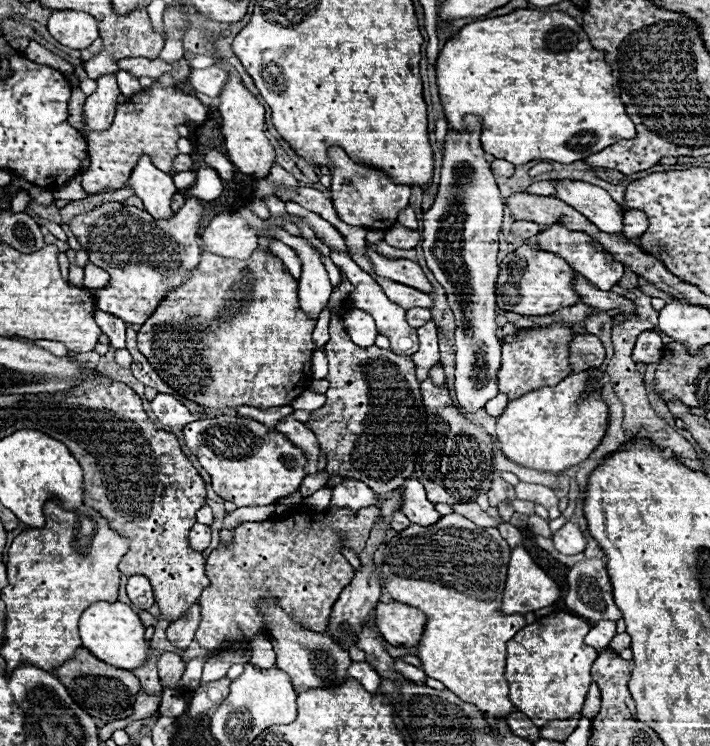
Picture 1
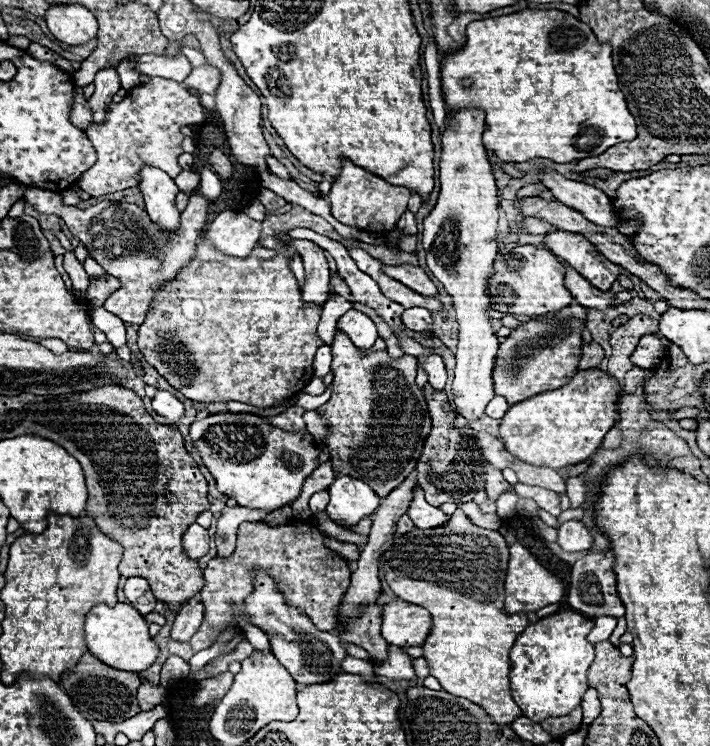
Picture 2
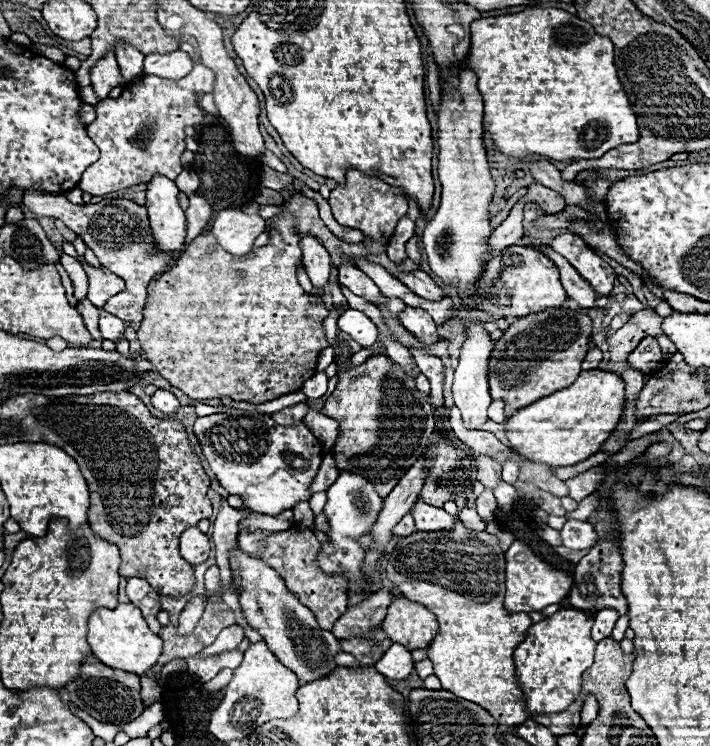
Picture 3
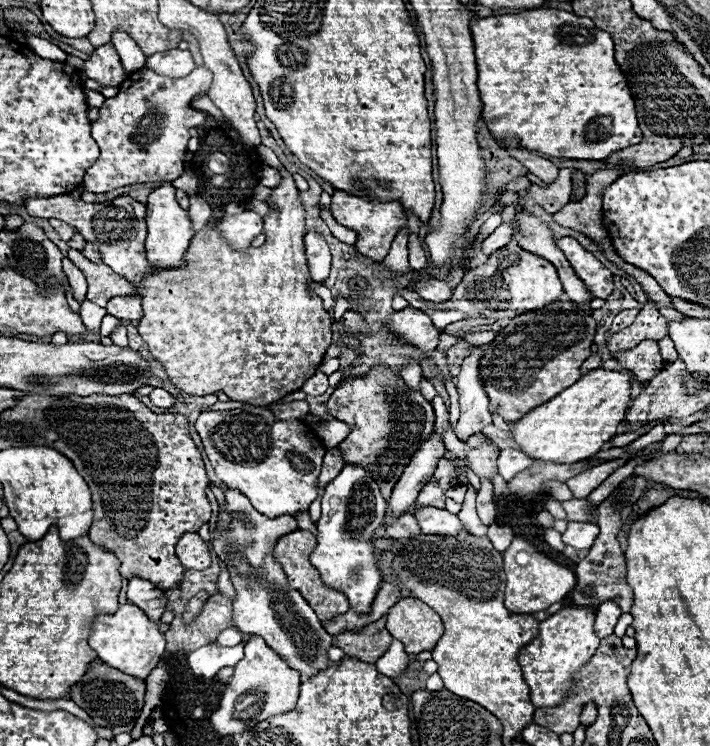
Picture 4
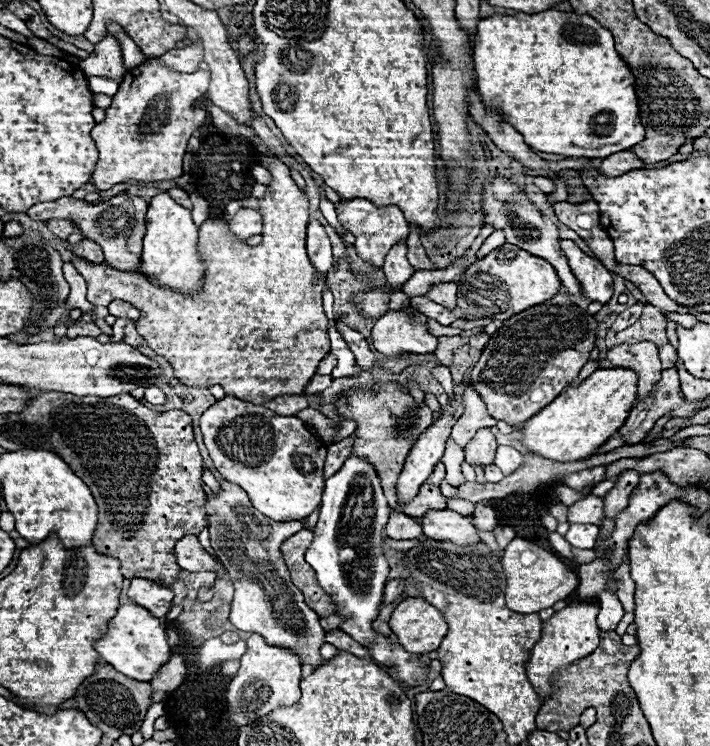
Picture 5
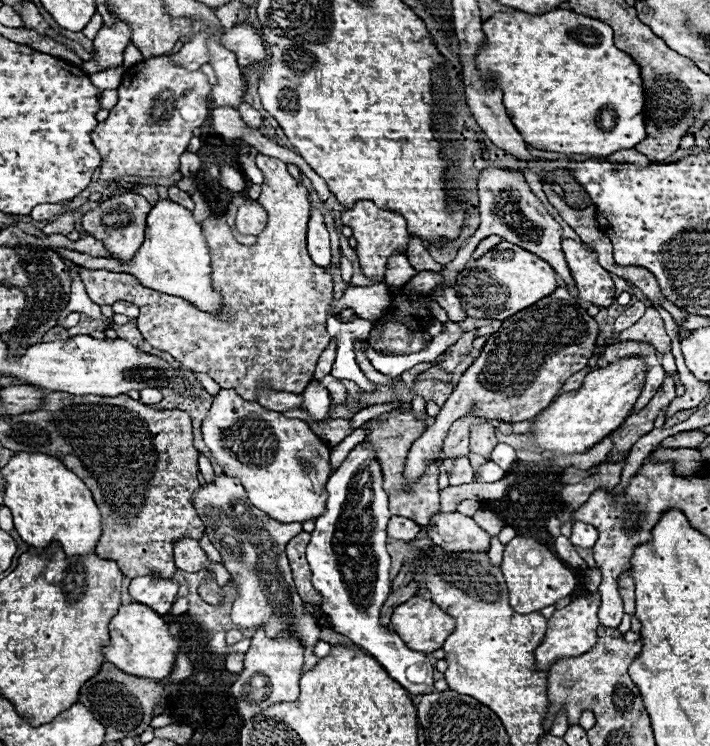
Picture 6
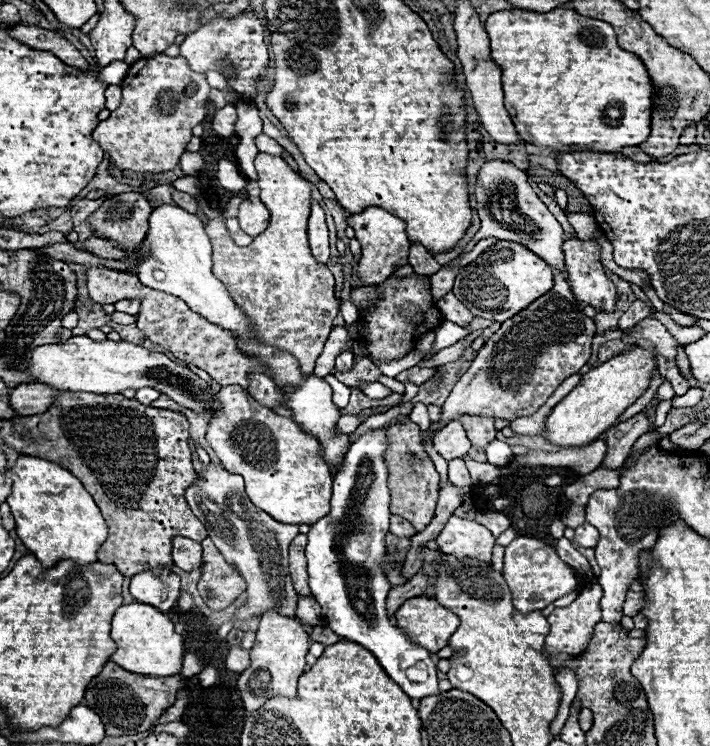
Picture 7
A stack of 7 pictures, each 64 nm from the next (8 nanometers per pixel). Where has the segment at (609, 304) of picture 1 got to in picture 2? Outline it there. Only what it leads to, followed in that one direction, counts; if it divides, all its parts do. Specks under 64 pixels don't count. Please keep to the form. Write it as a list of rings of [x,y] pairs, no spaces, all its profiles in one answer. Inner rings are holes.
[[[566,262],[564,264],[564,286],[568,292],[574,296],[574,300],[584,306],[584,308],[596,308],[596,310],[606,310],[612,304],[614,294],[612,292],[600,292],[598,288],[590,286],[588,280],[584,280],[574,268],[570,268]]]

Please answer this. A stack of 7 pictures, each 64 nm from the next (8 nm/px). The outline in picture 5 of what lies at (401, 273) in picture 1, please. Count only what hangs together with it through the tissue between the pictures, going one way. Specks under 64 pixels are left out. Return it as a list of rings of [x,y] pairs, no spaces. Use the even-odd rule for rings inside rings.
[[[444,282],[436,284],[430,288],[426,294],[430,300],[434,300],[440,306],[446,306],[448,310],[456,310],[456,284],[454,282]]]

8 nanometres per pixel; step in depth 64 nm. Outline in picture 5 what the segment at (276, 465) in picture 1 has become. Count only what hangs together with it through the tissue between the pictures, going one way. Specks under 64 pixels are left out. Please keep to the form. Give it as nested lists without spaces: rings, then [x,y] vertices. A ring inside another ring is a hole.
[[[226,394],[222,400],[216,400],[200,418],[200,430],[204,444],[210,452],[214,466],[220,470],[224,480],[230,480],[244,488],[250,496],[250,502],[256,510],[272,520],[306,520],[314,510],[320,508],[322,490],[324,490],[324,460],[326,446],[310,428],[296,416],[278,416],[276,412],[238,400],[232,394]]]

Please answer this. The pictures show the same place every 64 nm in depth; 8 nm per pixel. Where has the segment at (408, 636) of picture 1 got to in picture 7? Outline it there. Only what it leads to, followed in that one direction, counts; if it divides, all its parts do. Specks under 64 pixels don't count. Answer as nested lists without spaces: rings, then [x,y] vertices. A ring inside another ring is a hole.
[[[418,596],[406,600],[404,606],[396,612],[396,624],[406,630],[416,644],[426,648],[428,652],[438,652],[448,646],[450,636],[460,626],[460,618],[434,598]]]

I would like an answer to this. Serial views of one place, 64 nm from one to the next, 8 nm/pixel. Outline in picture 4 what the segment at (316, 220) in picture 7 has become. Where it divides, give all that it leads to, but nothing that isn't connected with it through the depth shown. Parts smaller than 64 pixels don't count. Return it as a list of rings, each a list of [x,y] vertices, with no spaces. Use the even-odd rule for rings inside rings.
[[[312,228],[306,232],[304,244],[306,244],[306,258],[308,258],[308,268],[310,268],[312,280],[324,282],[330,274],[330,262],[332,262],[324,236]]]

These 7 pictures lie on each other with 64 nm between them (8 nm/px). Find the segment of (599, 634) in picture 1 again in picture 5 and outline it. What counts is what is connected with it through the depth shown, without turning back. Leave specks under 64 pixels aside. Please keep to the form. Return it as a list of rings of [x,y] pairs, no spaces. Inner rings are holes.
[[[604,590],[598,596],[598,602],[600,602],[600,612],[598,612],[598,626],[600,626],[600,630],[616,630],[618,622],[624,616],[620,600],[616,600],[614,592]]]

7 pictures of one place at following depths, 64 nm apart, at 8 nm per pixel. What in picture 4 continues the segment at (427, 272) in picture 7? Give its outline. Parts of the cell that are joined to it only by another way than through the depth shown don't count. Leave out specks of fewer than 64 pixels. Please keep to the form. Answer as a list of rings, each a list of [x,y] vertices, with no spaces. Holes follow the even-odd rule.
[[[410,234],[410,238],[408,238],[408,250],[410,250],[410,266],[412,266],[412,270],[424,270],[424,268],[428,268],[424,248],[422,248],[422,244],[420,244],[420,240],[418,240],[416,234]]]

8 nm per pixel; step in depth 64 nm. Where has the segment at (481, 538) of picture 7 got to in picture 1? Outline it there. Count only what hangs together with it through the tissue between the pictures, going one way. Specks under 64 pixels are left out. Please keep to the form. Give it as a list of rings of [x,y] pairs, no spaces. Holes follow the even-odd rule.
[[[408,478],[402,488],[402,512],[418,526],[430,526],[440,520],[440,512],[434,508],[432,502],[426,500],[424,486],[418,480]]]

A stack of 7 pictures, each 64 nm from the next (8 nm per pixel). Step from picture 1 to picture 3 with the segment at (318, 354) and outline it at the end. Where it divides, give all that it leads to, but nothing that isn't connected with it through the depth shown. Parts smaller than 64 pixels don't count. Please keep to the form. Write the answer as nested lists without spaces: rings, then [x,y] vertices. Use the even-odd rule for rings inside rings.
[[[328,347],[318,356],[318,362],[316,365],[316,371],[324,372],[324,370],[335,360],[335,350],[333,347]],[[326,352],[326,353],[325,353]],[[328,354],[328,355],[325,355]]]

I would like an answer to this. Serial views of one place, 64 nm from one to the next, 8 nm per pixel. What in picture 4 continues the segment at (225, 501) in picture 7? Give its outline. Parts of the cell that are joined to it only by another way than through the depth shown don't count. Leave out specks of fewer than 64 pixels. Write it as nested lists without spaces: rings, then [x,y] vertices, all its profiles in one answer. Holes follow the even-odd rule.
[[[226,490],[226,512],[232,516],[232,522],[224,526],[224,530],[212,532],[212,546],[218,558],[228,566],[230,580],[236,588],[232,620],[234,626],[244,634],[258,634],[266,640],[266,644],[280,652],[302,674],[302,680],[314,676],[316,672],[330,666],[326,658],[326,650],[332,646],[332,638],[324,632],[320,620],[314,610],[306,604],[298,590],[288,584],[288,578],[282,566],[274,560],[274,544],[298,530],[298,522],[294,516],[280,516],[276,520],[256,512],[250,500],[238,490]]]

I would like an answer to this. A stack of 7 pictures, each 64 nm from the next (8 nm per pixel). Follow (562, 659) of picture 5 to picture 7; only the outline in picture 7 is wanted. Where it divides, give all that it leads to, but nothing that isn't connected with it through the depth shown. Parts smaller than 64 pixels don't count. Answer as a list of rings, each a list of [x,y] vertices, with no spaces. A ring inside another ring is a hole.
[[[588,584],[570,606],[554,608],[548,616],[550,634],[546,636],[546,652],[550,656],[556,652],[578,656],[588,648],[592,628],[600,622],[600,598],[602,588],[598,584]]]

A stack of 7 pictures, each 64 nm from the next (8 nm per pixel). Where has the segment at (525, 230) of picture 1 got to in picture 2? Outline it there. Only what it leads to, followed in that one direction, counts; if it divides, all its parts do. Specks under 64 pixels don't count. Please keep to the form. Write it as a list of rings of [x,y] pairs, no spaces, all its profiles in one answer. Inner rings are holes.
[[[527,217],[519,224],[520,229],[525,229],[531,234],[546,234],[555,231],[556,228],[545,220]]]

